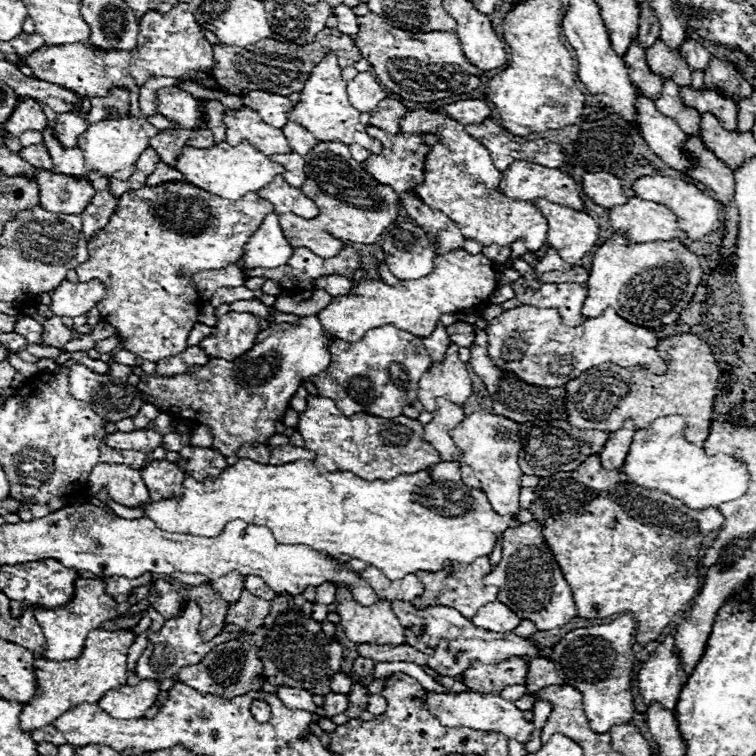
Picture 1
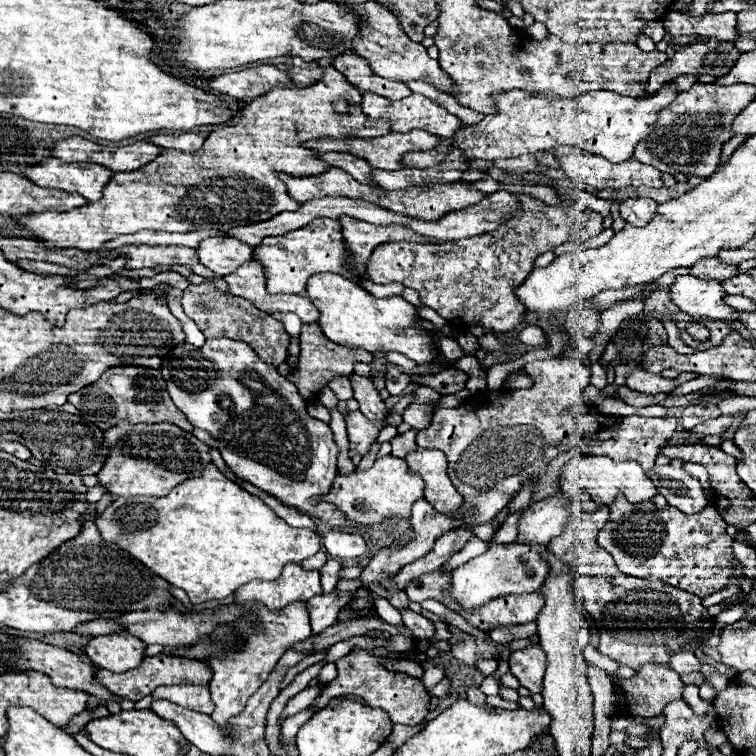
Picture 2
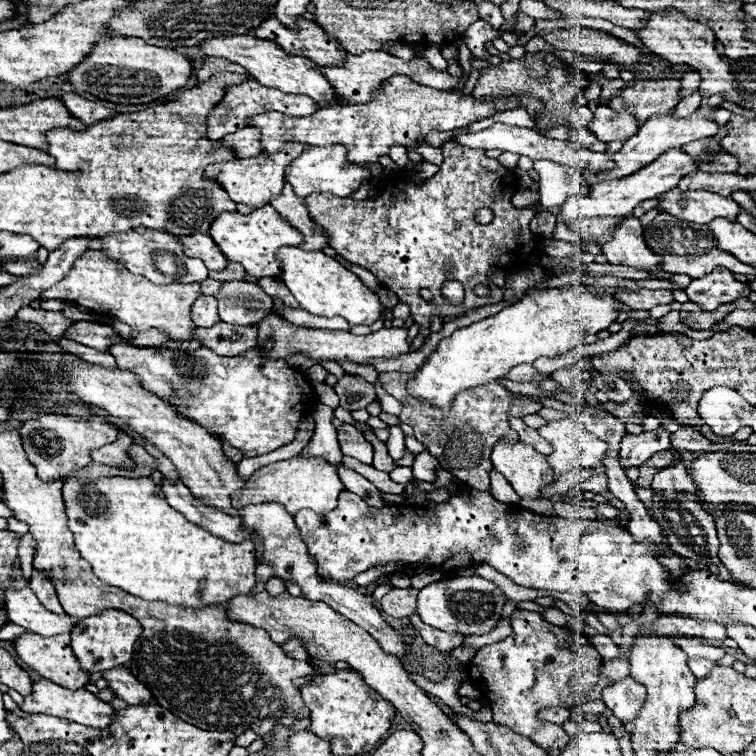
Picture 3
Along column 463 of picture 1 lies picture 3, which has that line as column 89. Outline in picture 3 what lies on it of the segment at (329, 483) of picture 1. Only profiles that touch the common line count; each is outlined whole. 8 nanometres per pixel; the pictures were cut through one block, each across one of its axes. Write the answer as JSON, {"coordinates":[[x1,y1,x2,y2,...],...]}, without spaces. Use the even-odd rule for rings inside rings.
{"coordinates":[[108,476,94,482,70,478,64,482,62,494,76,550,110,586,148,602,166,600,190,608,220,604,232,594,250,592,256,586,254,544,230,544,188,522,168,506,150,478],[200,580,206,580,202,592,198,590]]}

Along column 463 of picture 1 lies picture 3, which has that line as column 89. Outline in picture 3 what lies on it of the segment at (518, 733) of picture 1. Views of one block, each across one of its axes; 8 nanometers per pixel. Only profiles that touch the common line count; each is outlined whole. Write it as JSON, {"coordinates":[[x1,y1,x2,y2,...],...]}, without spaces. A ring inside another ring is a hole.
{"coordinates":[[44,678,32,684,32,694,24,698,20,708,30,714,48,714,48,716,74,720,74,722,90,726,90,728,106,728,112,722,112,714,114,714,114,708,108,702,98,700,92,692,88,692,84,688,82,690,68,690,68,688,62,688,54,682,48,682]]}

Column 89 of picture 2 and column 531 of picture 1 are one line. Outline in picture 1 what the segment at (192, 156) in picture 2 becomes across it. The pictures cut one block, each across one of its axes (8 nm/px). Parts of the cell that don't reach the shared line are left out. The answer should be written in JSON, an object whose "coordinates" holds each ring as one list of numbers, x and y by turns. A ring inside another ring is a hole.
{"coordinates":[[422,108,422,110,406,112,406,116,402,116,400,120,400,130,408,134,418,134,418,132,438,134,438,142,432,146,430,154,426,156,424,182,416,188,416,196,422,202,426,202,432,210,440,210,446,216,450,216,450,220,454,220,454,224,460,228,464,238,472,238,482,246,488,244,508,246,514,240,522,240,526,248,532,252,544,246,548,224,542,212,532,202,512,200,498,190,502,172,492,164,490,152,478,140,474,140,460,122,440,112,430,112],[460,168,466,168,466,172],[436,170,438,170,438,182,436,182]]}

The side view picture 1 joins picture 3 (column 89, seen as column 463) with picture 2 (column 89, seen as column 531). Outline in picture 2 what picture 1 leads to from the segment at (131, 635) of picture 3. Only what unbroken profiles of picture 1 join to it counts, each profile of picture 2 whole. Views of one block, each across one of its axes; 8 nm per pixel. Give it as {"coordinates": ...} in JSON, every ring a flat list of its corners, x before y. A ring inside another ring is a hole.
{"coordinates":[[128,632,96,636,86,646,86,656,110,672,128,672,142,664,146,644]]}

